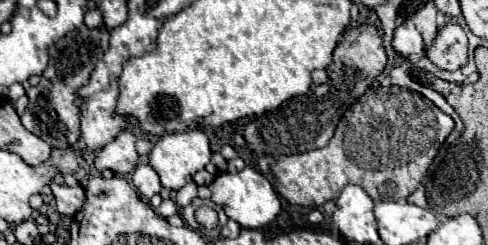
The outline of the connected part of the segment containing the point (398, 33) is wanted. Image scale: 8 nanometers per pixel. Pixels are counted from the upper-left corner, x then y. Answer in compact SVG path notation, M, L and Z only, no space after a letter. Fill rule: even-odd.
M404 21L400 27L396 27L392 45L394 45L394 49L396 49L402 57L422 55L422 53L424 53L422 37L420 37L420 33L416 31L416 27L414 27L412 21Z

